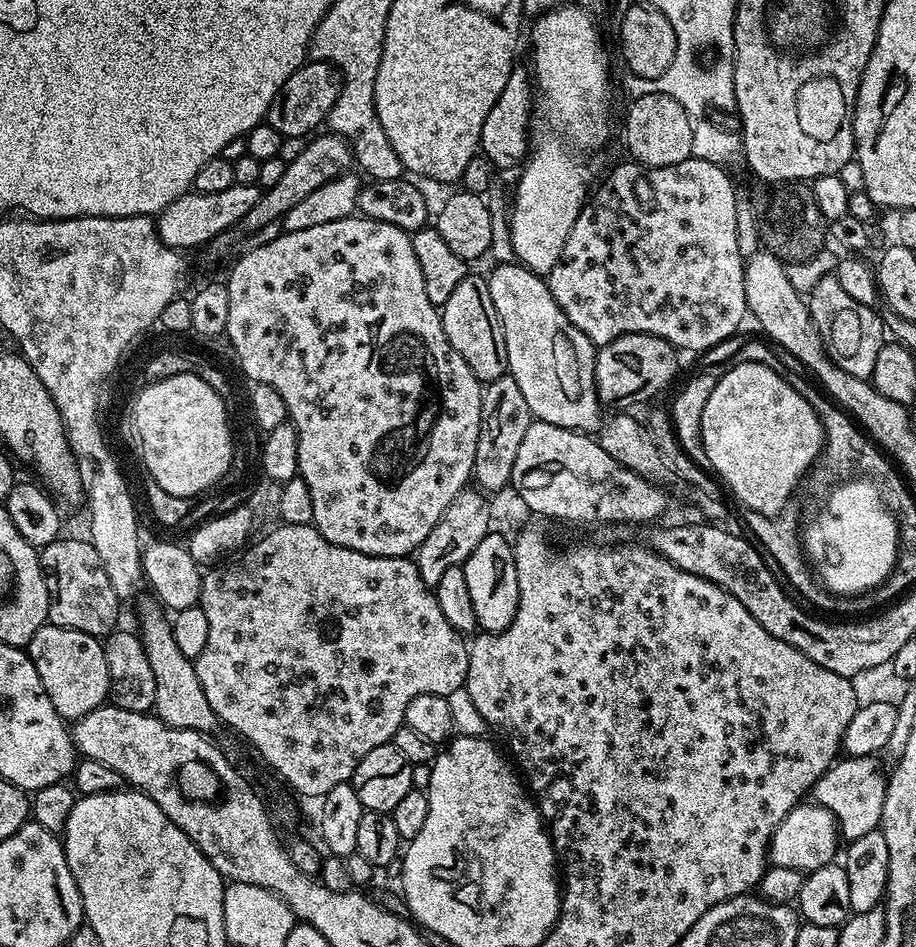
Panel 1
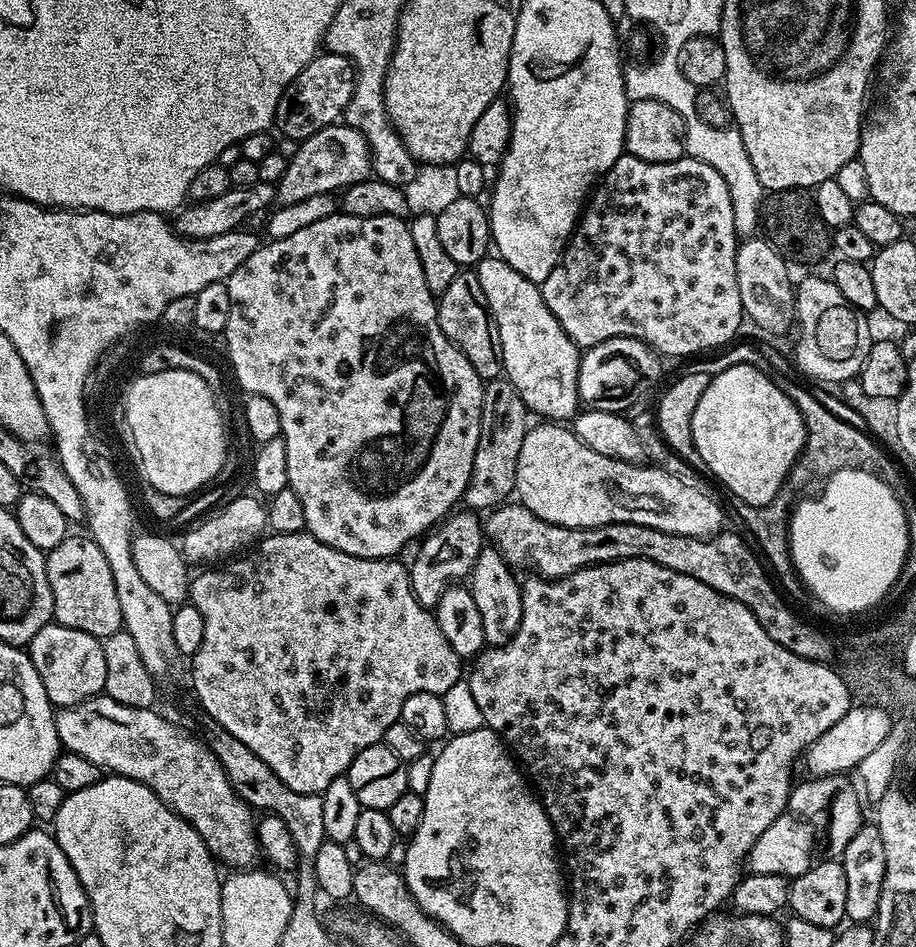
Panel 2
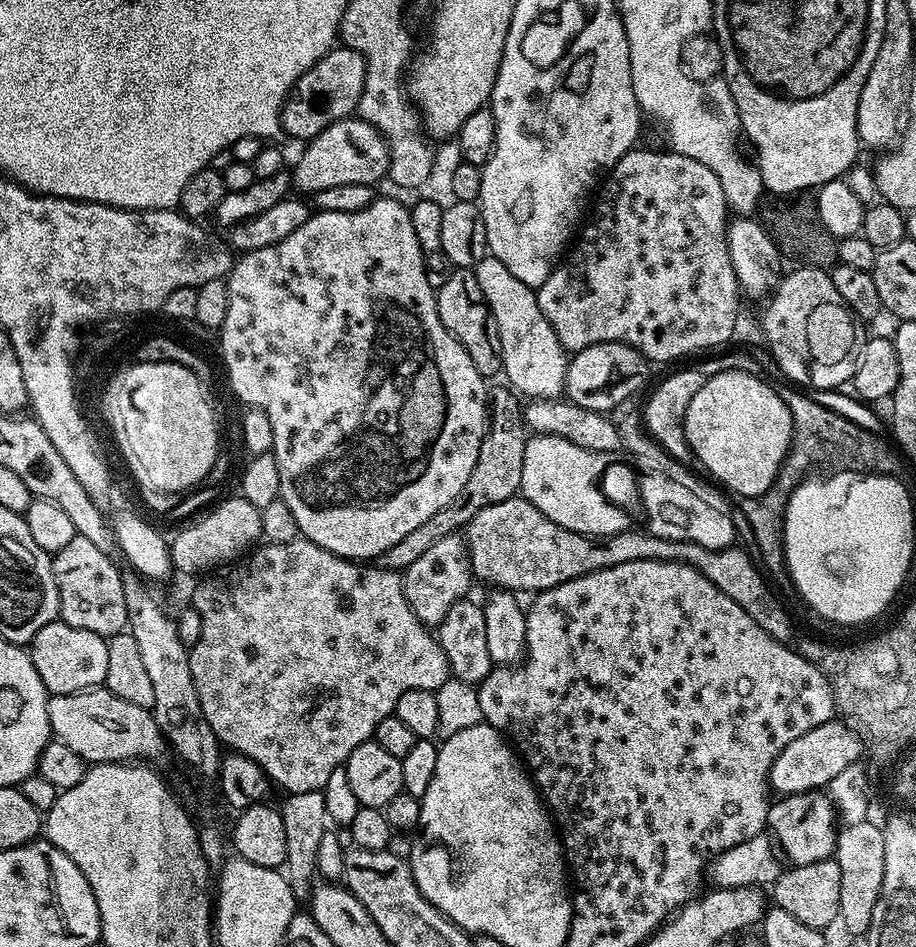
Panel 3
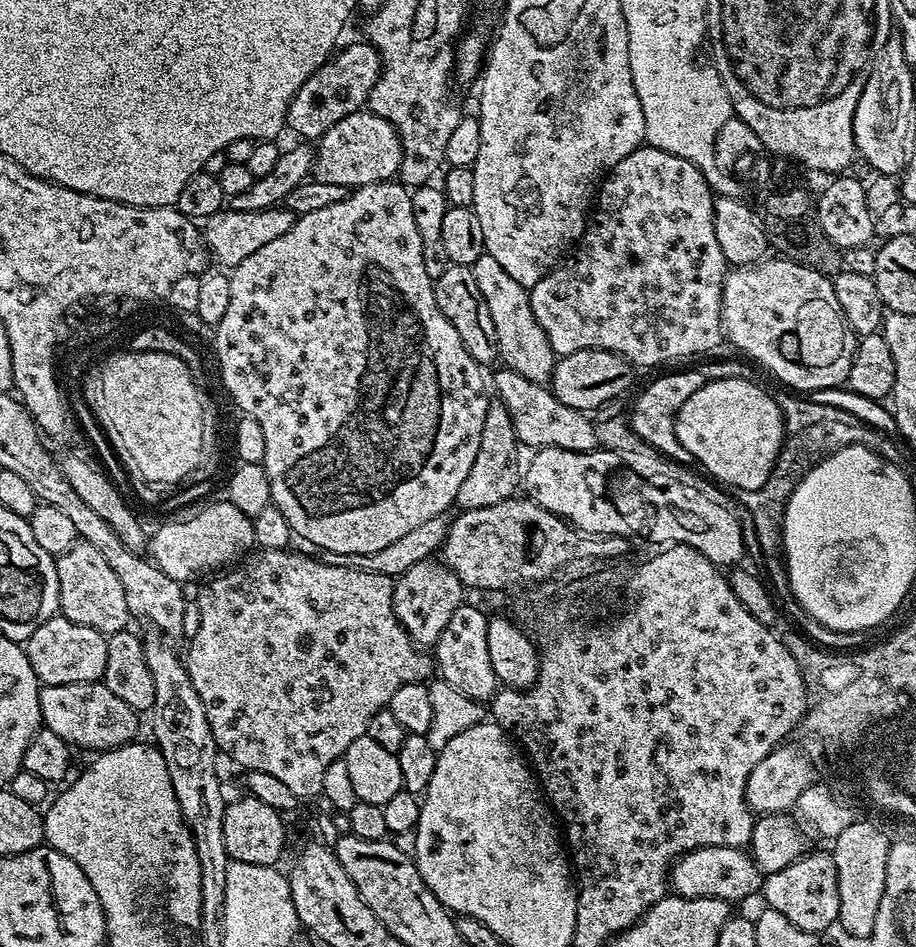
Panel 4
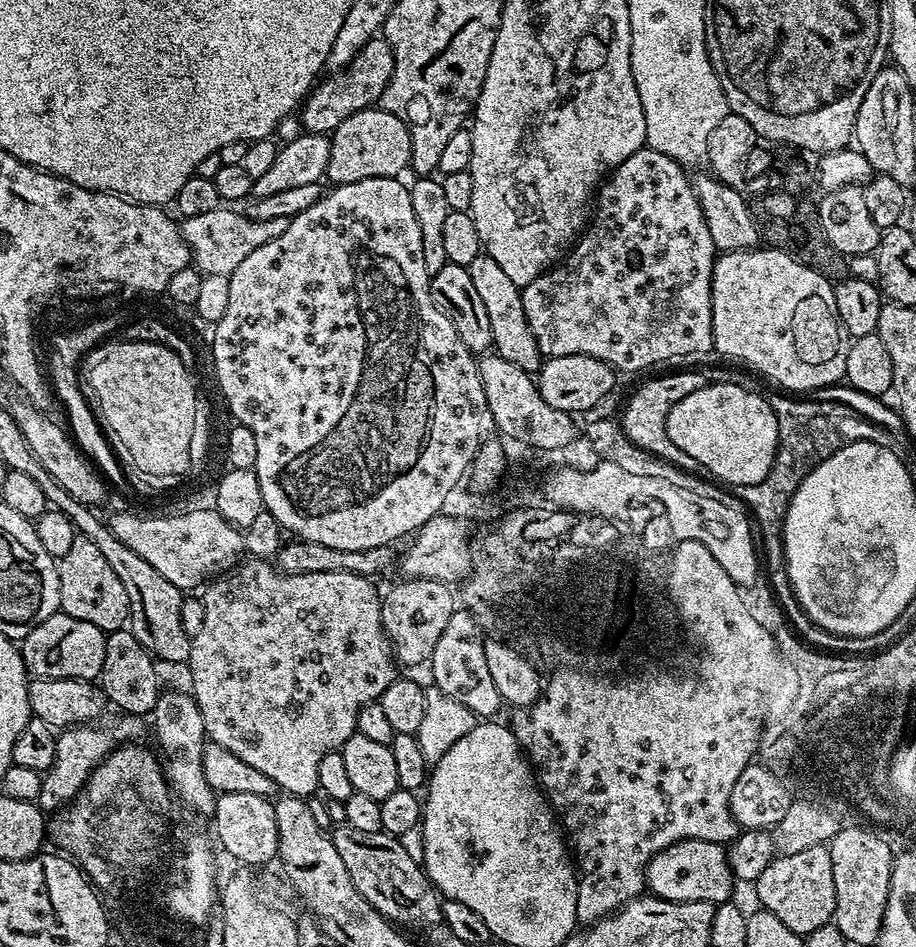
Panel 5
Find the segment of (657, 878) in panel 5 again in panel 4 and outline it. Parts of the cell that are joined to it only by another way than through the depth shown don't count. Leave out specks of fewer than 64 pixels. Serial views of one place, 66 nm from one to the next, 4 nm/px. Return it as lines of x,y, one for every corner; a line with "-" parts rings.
712,844
709,848
696,848
673,863
670,869
670,888
675,895
691,900
722,898
735,902
761,891
762,874
756,869
756,861
743,847

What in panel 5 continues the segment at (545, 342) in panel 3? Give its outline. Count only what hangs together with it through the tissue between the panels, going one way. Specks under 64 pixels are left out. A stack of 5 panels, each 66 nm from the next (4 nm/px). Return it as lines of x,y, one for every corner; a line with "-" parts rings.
487,254
474,258
474,262
470,262
466,267
474,287
478,290
478,295
482,298
483,305
486,306
486,315
490,318
492,348
495,355
506,358
506,362
514,362
514,366
522,370
533,374
539,373
542,363
540,347
522,310
521,289
517,288
514,282
510,282
502,266
498,266
498,262
494,262
494,258
490,258

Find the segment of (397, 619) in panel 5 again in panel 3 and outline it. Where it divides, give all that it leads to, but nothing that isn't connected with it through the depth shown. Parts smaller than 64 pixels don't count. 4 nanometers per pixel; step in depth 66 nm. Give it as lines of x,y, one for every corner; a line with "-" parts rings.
453,534
434,542
434,546
426,550
426,554
421,554
410,567
403,569
402,575
406,602
410,602
410,610
414,610
414,614
424,624
438,626
442,618
446,618
450,606
465,599
469,595
468,587
474,584
465,537

